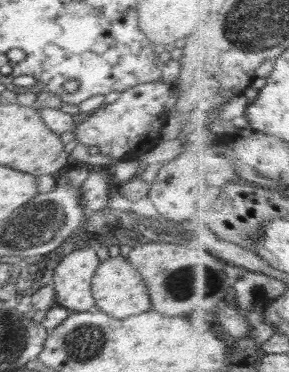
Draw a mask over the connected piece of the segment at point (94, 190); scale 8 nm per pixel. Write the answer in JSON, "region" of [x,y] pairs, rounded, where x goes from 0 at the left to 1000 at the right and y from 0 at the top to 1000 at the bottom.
{"region":[[[374,452],[308,462],[308,476],[284,495],[277,543],[294,567],[343,567],[367,556],[377,535],[377,484],[388,484]]]}

